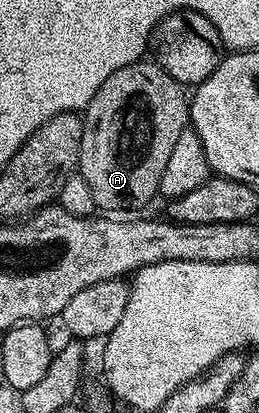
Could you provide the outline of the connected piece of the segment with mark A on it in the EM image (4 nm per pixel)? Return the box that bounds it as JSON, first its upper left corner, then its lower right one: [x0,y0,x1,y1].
[77,63,191,214]

